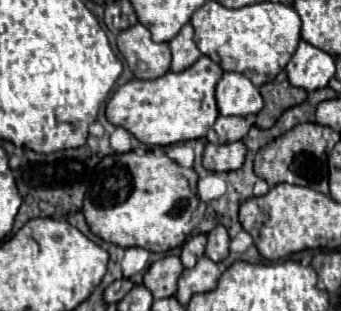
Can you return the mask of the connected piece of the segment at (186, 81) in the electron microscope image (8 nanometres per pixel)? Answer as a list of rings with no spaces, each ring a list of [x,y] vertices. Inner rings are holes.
[[[202,56],[184,72],[166,72],[156,80],[130,80],[116,90],[106,106],[106,118],[114,126],[126,128],[146,146],[170,146],[206,136],[218,118],[214,90],[224,70]]]

